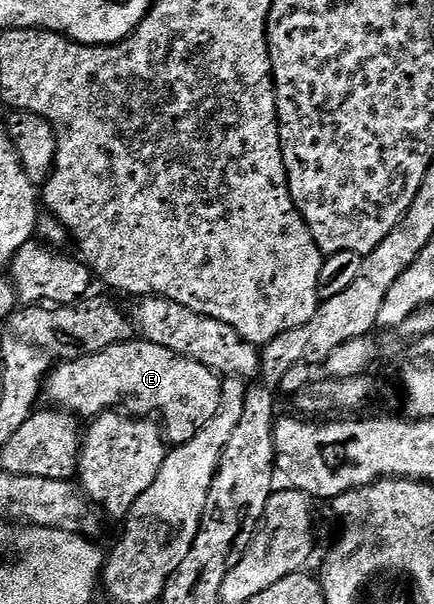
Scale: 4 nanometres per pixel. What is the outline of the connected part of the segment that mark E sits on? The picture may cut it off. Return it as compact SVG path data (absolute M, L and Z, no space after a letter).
M129 340L114 344L102 352L94 352L77 357L75 360L61 362L64 363L57 370L55 367L47 375L42 386L43 393L46 398L48 394L49 400L52 401L49 403L53 407L71 412L81 419L92 420L98 414L112 412L117 408L123 408L132 416L159 416L162 419L163 429L166 431L167 441L179 444L190 441L216 415L220 407L221 379L218 375L194 360L170 352L170 348L162 348L162 344Z

